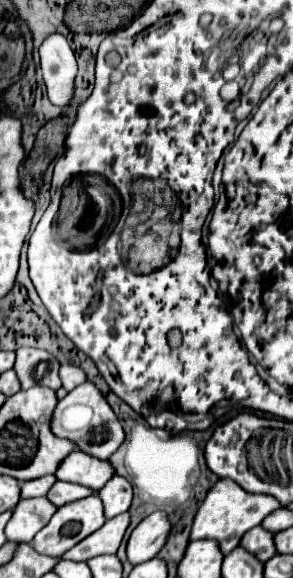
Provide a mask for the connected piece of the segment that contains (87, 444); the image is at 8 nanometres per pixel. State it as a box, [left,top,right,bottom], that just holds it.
[51,382,125,460]

